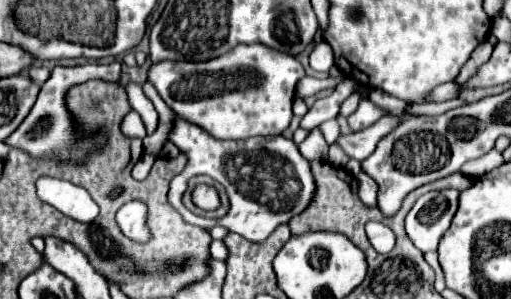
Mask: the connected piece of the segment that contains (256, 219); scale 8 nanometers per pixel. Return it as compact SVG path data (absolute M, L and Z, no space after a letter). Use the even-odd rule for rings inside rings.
M177 119L169 135L169 141L173 141L187 155L185 169L171 181L169 203L191 225L203 229L223 225L249 241L263 241L273 233L275 227L279 227L281 223L289 223L293 215L305 211L305 207L309 207L309 203L313 201L313 193L317 187L311 173L311 163L299 153L297 145L291 139L277 135L251 137L243 141L219 141L213 139L205 129L195 127L185 119ZM195 175L209 175L215 181L223 183L231 199L231 209L225 213L225 217L205 219L185 209L181 197L187 191L189 179Z

